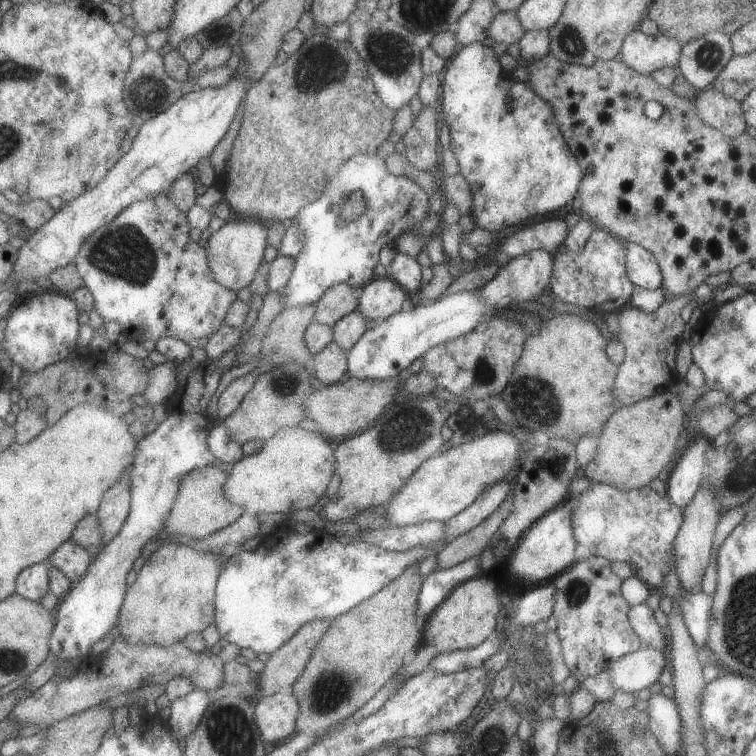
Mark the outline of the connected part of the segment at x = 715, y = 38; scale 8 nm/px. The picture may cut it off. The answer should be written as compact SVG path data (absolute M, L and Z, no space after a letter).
M711 31L683 46L677 69L694 89L702 92L711 87L733 56L729 35Z

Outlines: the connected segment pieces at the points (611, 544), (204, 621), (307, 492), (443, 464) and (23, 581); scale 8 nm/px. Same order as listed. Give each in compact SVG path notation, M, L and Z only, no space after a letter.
M594 483L578 499L580 504L571 510L575 542L587 546L593 556L630 564L637 578L659 592L674 560L673 543L683 524L683 510L648 486L624 491Z
M190 544L162 545L147 564L139 569L139 579L129 588L123 607L120 628L122 637L130 643L170 647L185 641L195 633L202 633L217 623L217 595L219 581L225 569L225 556L215 551L204 551Z
M298 427L284 428L267 442L263 452L244 458L233 468L226 484L227 498L256 515L290 515L306 508L320 508L334 474L339 471L336 452L336 444L320 432Z
M490 430L487 435L478 439L467 439L460 446L450 446L449 450L429 459L407 483L407 486L395 495L388 506L387 518L393 525L392 527L410 527L427 521L443 521L446 524L453 517L468 509L468 506L471 506L472 502L475 502L485 489L498 483L510 473L514 473L516 476L522 463L519 456L519 441L507 431Z
M50 562L37 563L23 571L19 579L18 594L32 601L42 602L51 591Z

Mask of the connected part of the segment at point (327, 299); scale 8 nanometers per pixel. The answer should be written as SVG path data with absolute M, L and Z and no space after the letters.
M347 283L335 285L318 303L316 321L334 329L342 318L359 311L359 300L360 292L352 286Z

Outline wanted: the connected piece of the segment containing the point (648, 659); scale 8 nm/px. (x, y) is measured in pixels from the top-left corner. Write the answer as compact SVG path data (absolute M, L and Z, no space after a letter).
M646 647L616 660L608 670L614 691L636 693L637 691L658 686L662 671L668 670L664 651Z

